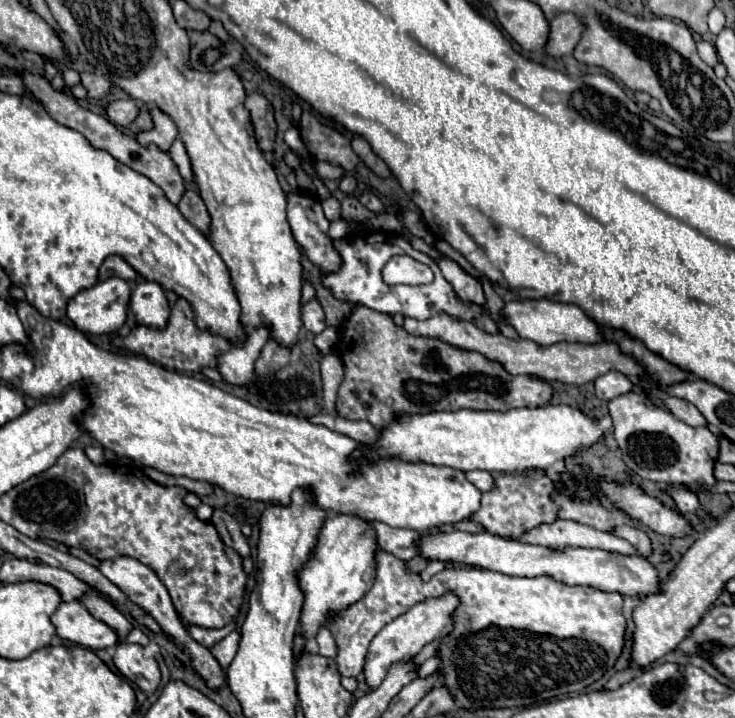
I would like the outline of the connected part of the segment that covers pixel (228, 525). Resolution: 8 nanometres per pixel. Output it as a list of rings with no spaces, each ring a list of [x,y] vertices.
[[[214,510],[212,524],[216,526],[216,530],[218,530],[218,534],[226,546],[234,548],[242,558],[250,556],[250,546],[248,546],[244,534],[240,532],[240,524],[236,522],[236,518],[232,518],[224,510]]]

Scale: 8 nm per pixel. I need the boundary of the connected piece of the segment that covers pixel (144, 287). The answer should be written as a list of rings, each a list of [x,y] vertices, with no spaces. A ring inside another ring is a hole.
[[[138,282],[132,300],[130,300],[130,310],[136,318],[136,324],[144,326],[156,326],[164,328],[170,316],[170,306],[164,296],[164,290],[156,282]]]

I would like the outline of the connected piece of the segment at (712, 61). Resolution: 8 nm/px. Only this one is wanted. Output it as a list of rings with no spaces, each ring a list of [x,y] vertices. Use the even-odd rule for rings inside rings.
[[[700,40],[698,42],[698,54],[700,54],[700,58],[708,64],[708,66],[716,66],[718,64],[718,54],[716,54],[716,48],[710,44],[710,42],[706,42],[706,40]]]

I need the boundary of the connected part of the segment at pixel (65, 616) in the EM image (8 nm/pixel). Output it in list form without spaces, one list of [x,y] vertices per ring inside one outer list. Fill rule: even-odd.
[[[60,602],[56,612],[50,616],[50,622],[62,640],[84,648],[100,650],[118,644],[116,632],[106,624],[100,624],[100,620],[96,620],[80,602]]]

